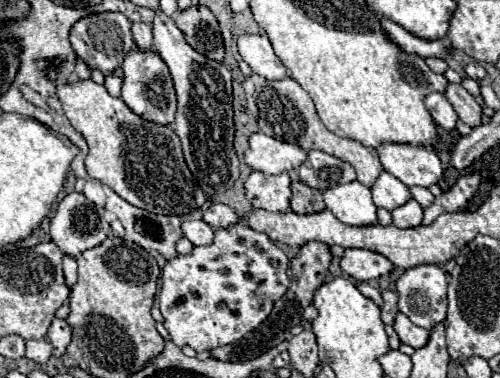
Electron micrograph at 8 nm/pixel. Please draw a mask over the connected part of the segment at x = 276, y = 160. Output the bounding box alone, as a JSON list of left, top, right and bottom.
[246,132,308,174]

